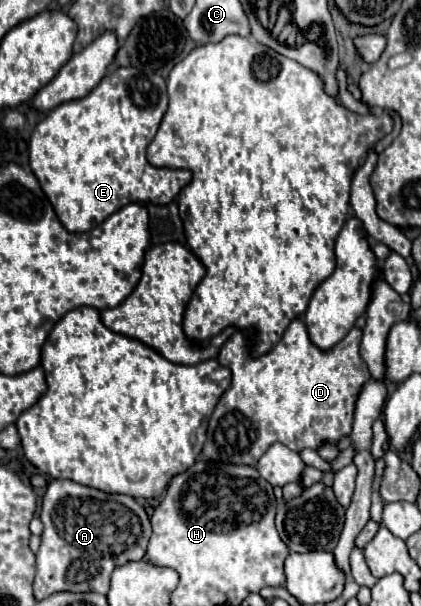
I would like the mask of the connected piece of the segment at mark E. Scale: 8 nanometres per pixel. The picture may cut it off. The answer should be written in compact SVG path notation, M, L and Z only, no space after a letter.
M117 67L83 99L55 107L33 131L29 167L71 233L87 233L129 203L167 205L191 181L185 169L151 167L145 151L167 111L163 77L135 67Z

